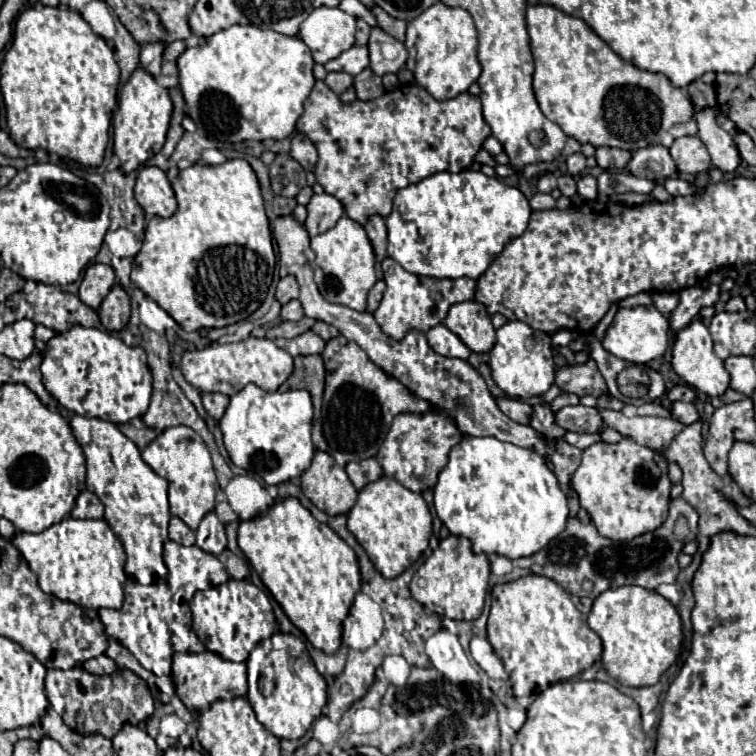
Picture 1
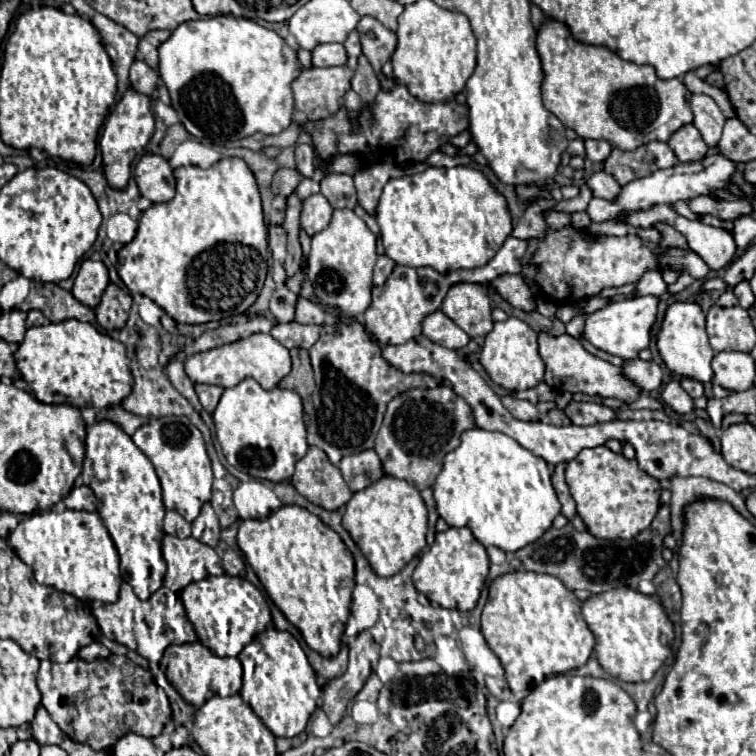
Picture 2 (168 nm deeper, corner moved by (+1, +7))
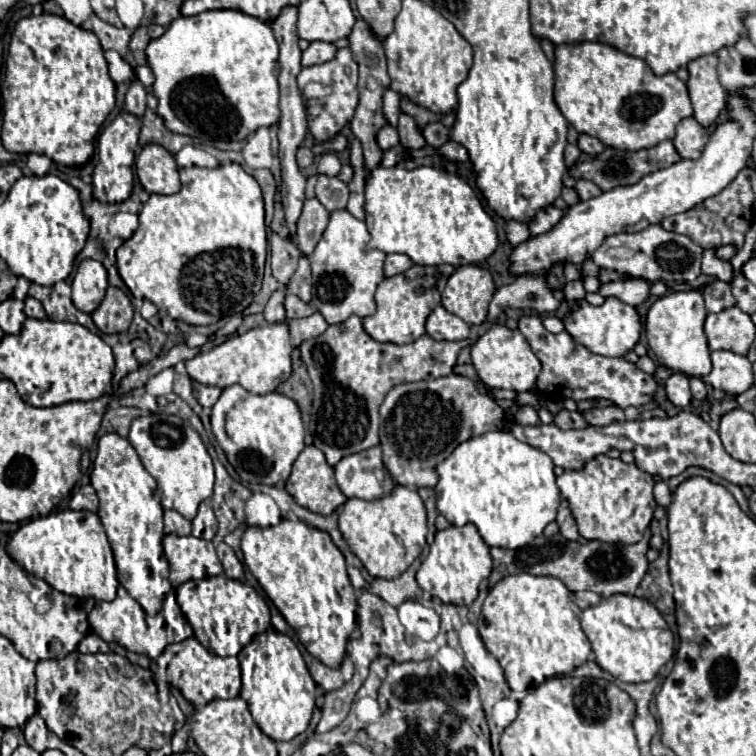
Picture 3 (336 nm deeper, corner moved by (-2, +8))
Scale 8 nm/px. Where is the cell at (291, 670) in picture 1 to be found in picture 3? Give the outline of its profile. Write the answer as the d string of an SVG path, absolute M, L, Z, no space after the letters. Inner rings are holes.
M268 629L238 653L238 661L242 669L240 697L246 699L258 727L274 741L290 741L304 733L316 705L316 683L296 643L288 635Z

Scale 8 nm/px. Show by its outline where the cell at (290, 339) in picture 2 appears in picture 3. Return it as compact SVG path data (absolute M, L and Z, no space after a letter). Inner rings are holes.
M314 313L306 319L292 319L292 321L288 321L290 341L294 347L298 347L306 339L314 339L314 337L322 335L326 331L326 327L328 327L328 323L324 321L324 317L320 313Z

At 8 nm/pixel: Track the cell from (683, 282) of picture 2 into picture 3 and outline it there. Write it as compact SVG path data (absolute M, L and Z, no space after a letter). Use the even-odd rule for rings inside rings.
M608 297L604 305L594 307L588 301L580 301L580 309L572 311L564 317L566 331L584 347L598 355L608 355L608 357L624 357L634 349L634 345L640 341L642 333L642 321L638 311L632 305L622 303L616 297Z

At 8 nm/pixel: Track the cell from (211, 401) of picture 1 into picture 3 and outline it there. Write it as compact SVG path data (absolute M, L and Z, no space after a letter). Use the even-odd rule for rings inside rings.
M194 381L192 387L194 387L194 397L198 399L198 403L200 403L202 407L212 407L212 405L218 401L220 393L222 393L220 387L202 385L202 383L198 383L198 381Z

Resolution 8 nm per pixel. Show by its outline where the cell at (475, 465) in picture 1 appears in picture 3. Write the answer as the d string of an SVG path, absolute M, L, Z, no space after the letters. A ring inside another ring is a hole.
M488 431L484 435L460 443L450 453L450 457L436 467L436 471L440 475L438 485L434 487L438 511L446 517L450 525L462 527L466 523L474 523L478 527L480 537L490 547L502 549L524 547L538 535L542 535L544 527L556 519L556 511L560 505L560 489L556 487L552 459L546 453L530 447L528 443L518 441L506 431Z

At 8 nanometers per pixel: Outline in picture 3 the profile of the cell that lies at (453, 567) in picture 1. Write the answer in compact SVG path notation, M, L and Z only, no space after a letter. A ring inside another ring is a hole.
M468 523L464 527L450 525L444 531L436 533L436 539L430 547L428 557L422 561L416 581L418 585L428 591L432 597L438 597L442 603L450 605L472 605L478 597L478 585L482 579L486 579L492 571L492 557L490 549L480 537L478 529Z

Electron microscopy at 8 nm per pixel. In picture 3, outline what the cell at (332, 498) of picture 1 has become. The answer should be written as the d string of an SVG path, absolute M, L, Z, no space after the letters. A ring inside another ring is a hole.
M308 445L294 461L286 491L298 505L320 515L330 515L348 499L336 483L334 469L314 445Z

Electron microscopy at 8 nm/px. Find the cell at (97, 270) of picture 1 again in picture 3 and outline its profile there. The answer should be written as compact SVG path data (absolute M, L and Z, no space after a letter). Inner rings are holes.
M84 259L72 281L72 301L80 311L92 313L108 289L108 275L102 263Z

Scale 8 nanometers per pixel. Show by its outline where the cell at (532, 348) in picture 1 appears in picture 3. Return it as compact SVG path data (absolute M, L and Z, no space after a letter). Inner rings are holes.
M494 323L486 333L472 345L472 365L476 367L480 379L492 389L514 389L518 393L532 391L536 379L542 371L538 357L532 353L528 341L518 329L508 329L506 325Z

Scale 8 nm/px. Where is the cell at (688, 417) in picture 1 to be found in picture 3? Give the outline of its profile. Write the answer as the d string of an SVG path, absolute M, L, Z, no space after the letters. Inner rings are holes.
M684 373L670 375L668 381L666 381L666 395L668 395L668 399L676 407L680 407L680 409L688 407L690 405L690 399L692 399L690 385L688 385L688 377Z

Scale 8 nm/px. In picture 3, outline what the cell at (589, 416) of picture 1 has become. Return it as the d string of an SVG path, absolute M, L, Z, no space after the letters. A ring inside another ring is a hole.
M594 407L582 413L588 425L606 425L614 421L624 421L624 411L620 407Z

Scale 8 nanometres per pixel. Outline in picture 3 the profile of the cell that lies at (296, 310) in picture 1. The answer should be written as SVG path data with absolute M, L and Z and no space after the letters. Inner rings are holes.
M274 291L274 295L270 297L266 309L264 309L264 317L268 323L282 323L286 321L286 309L284 309L284 297L286 291Z

